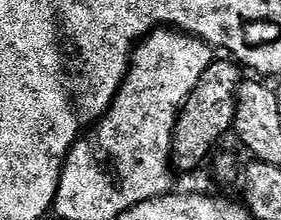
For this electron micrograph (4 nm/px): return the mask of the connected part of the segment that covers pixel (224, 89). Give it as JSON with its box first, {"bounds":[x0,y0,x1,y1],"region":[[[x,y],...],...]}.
{"bounds":[170,58,244,172],"region":[[[222,58],[214,59],[208,70],[200,74],[200,82],[196,82],[192,94],[188,94],[184,106],[178,112],[174,141],[170,147],[170,163],[177,171],[178,168],[182,172],[196,171],[209,158],[210,151],[221,142],[222,135],[233,129],[238,85],[244,80],[243,69],[238,68],[226,69]]]}

